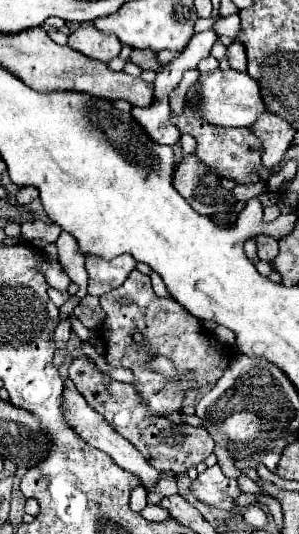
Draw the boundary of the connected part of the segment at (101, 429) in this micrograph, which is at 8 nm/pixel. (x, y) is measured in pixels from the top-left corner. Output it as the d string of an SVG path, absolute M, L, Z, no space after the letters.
M66 380L64 384L66 384L66 392L64 392L64 402L62 402L62 404L64 404L66 424L70 424L70 428L72 428L78 436L82 436L82 440L86 440L90 446L94 446L94 448L106 452L108 456L112 456L118 466L122 466L124 470L128 470L128 472L132 472L132 474L138 474L142 486L150 492L150 490L156 486L160 472L158 472L156 468L152 468L152 466L140 456L140 452L138 452L124 436L120 436L118 432L114 432L114 428L104 420L102 414L98 414L94 408L90 408L90 406L86 404L86 400L82 398L82 394L74 388L74 382L72 382L72 380Z

